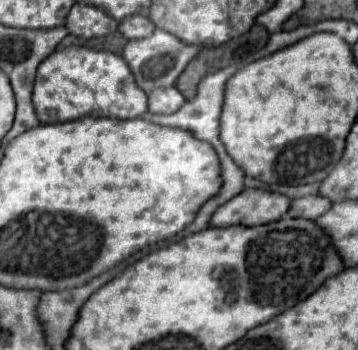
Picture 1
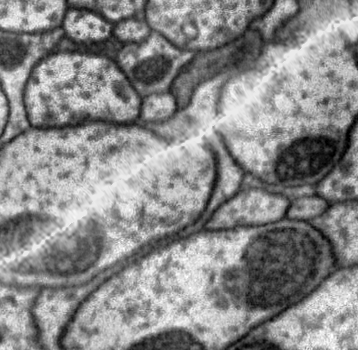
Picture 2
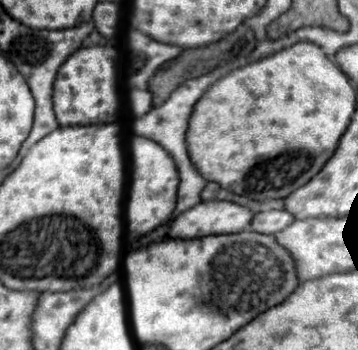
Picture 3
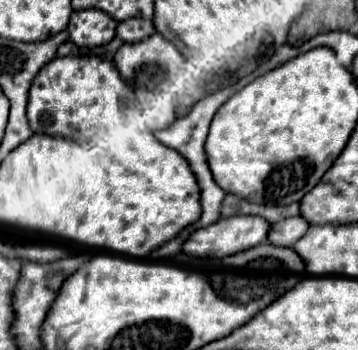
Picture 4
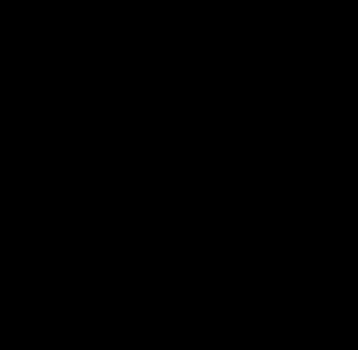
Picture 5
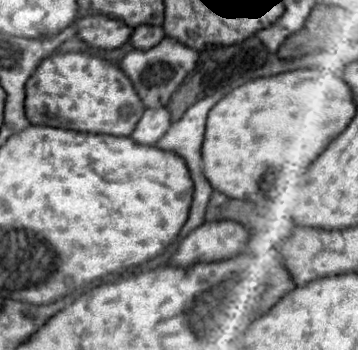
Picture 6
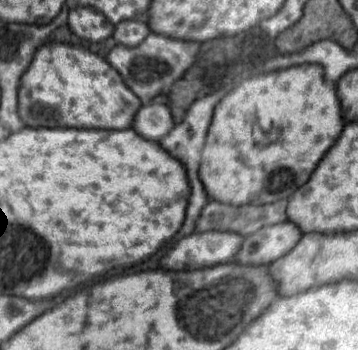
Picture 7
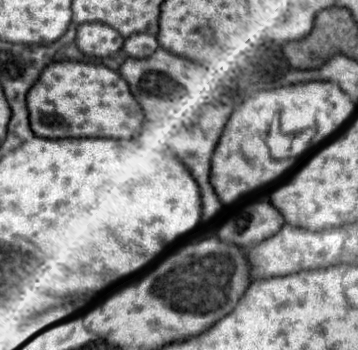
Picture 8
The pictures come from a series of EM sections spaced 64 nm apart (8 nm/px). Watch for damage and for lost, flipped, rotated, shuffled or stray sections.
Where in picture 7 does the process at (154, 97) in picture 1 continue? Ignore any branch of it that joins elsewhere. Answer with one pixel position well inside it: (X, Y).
(153, 122)

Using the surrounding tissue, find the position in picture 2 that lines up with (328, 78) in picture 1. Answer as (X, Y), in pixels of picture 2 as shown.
(333, 74)

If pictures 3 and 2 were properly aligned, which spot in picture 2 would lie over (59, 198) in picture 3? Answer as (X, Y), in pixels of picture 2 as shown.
(33, 202)

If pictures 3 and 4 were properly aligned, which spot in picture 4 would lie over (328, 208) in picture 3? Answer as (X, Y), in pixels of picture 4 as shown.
(346, 206)

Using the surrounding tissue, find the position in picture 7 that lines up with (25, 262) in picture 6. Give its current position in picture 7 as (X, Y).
(26, 255)

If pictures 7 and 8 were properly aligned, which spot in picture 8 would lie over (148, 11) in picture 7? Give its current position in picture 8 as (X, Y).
(159, 22)

